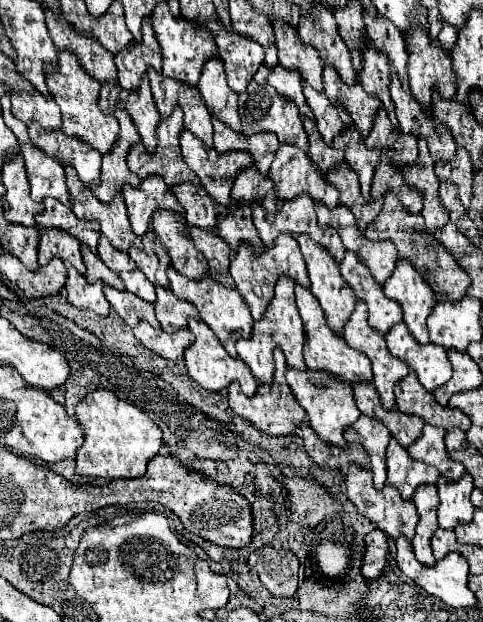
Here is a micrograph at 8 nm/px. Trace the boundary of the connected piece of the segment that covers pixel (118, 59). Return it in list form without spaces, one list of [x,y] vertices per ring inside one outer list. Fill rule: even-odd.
[[[151,20],[143,24],[141,32],[143,42],[135,42],[135,48],[131,48],[131,52],[119,52],[119,56],[115,56],[115,64],[119,70],[119,86],[125,90],[137,90],[149,68],[161,72],[159,44],[155,40],[155,32],[151,30]]]

